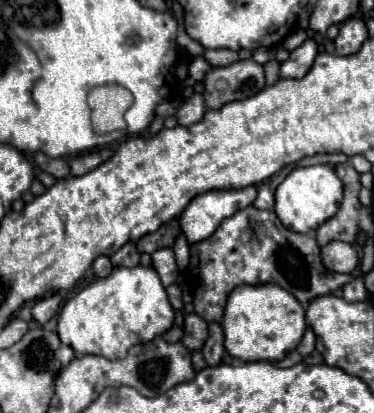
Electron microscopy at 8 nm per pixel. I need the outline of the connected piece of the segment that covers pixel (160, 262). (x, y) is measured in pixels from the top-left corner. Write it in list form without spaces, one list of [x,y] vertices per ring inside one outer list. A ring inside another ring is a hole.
[[[158,249],[152,253],[152,267],[158,271],[164,287],[172,285],[178,277],[178,265],[172,249]]]

